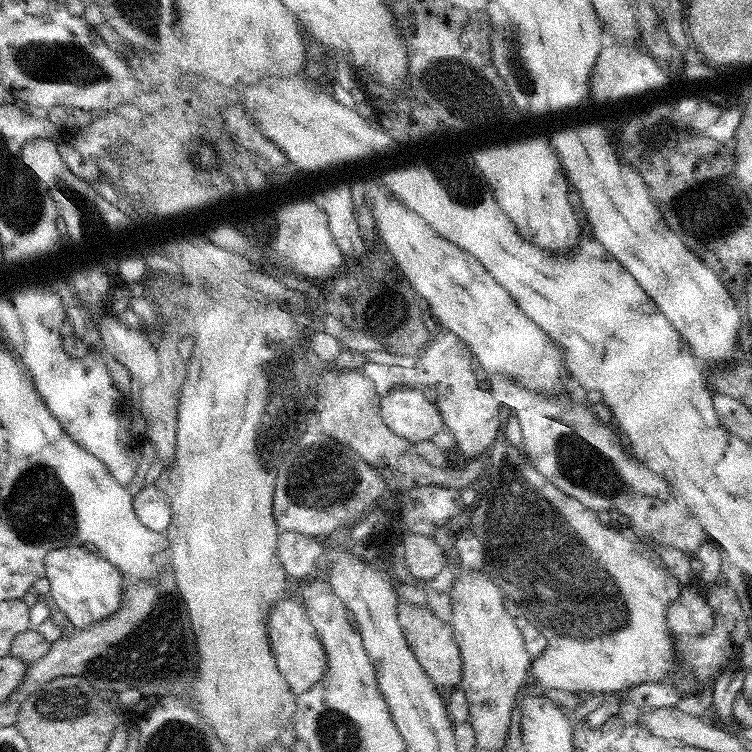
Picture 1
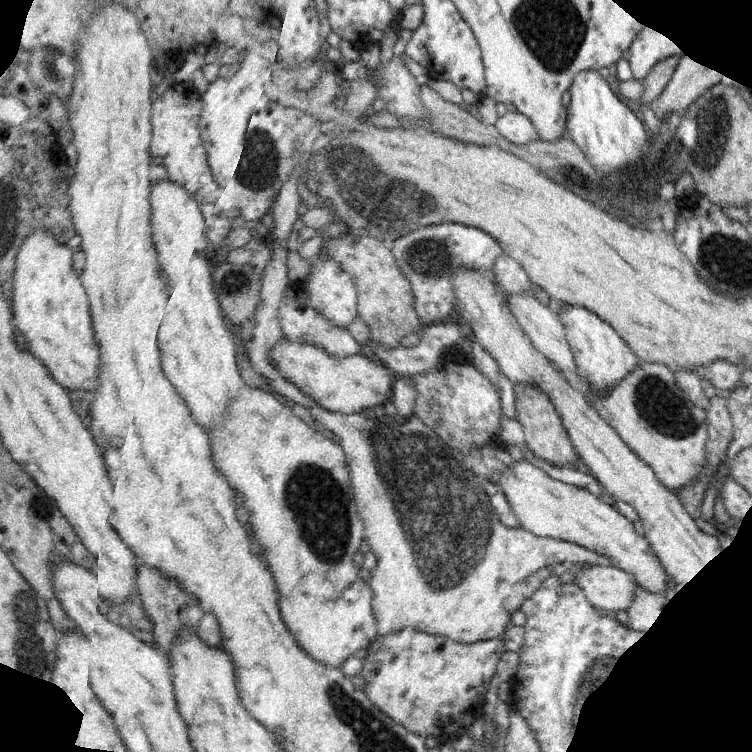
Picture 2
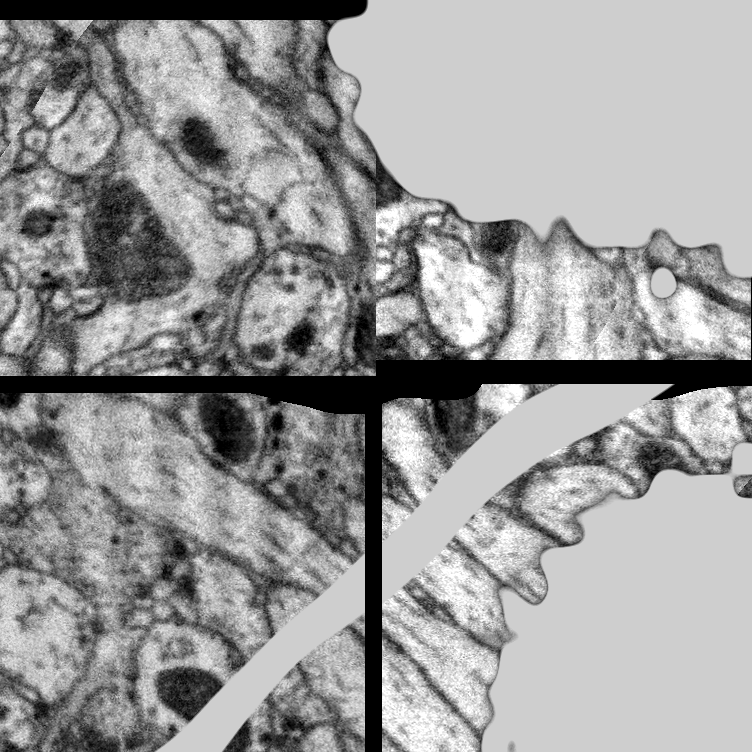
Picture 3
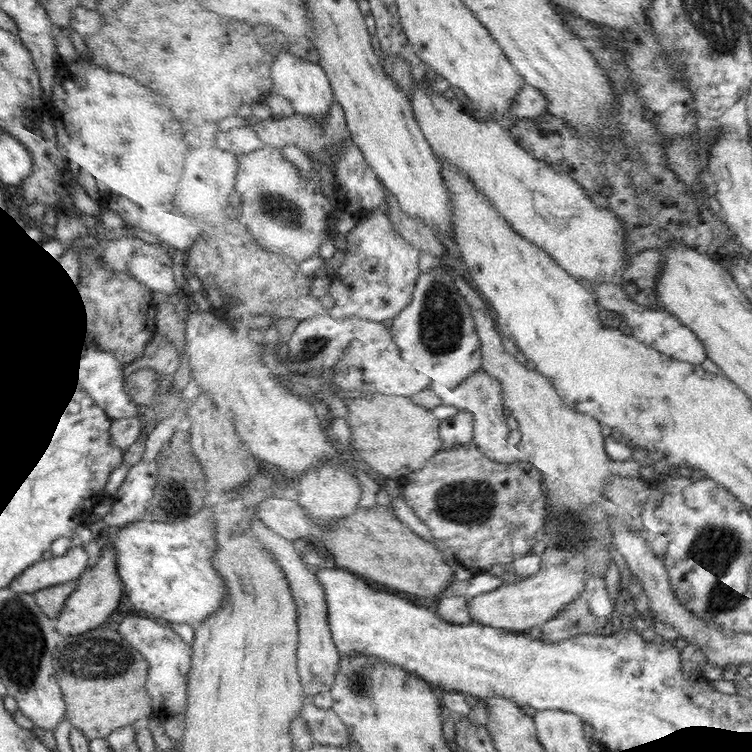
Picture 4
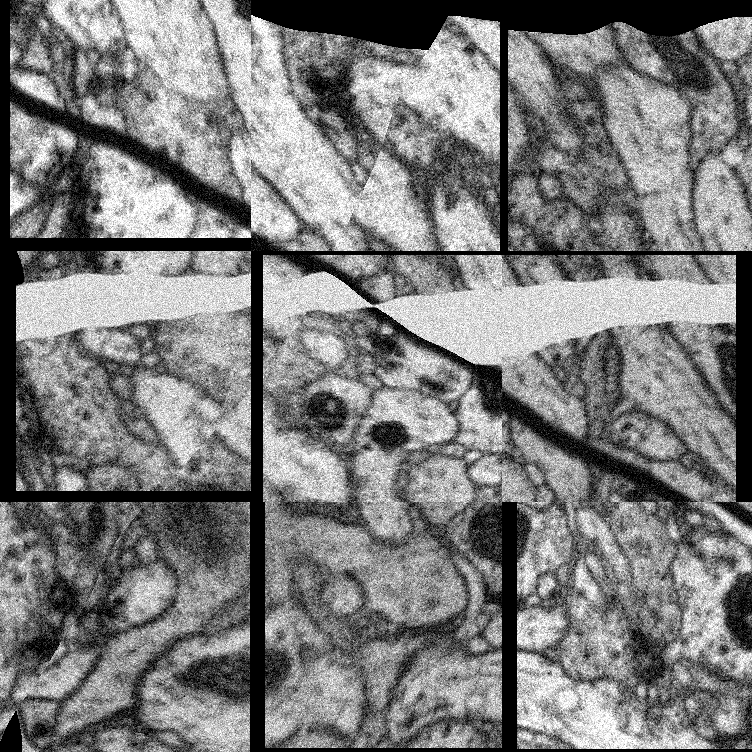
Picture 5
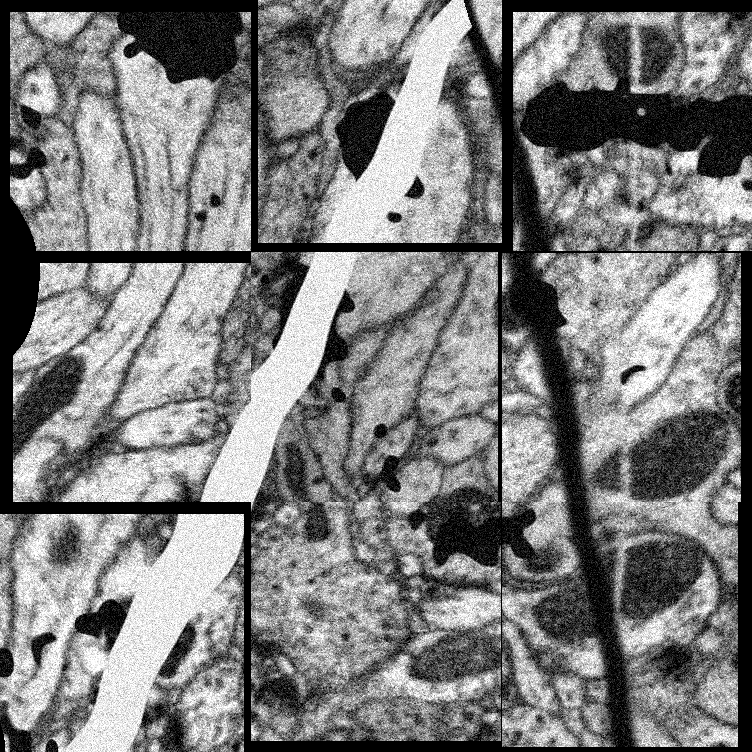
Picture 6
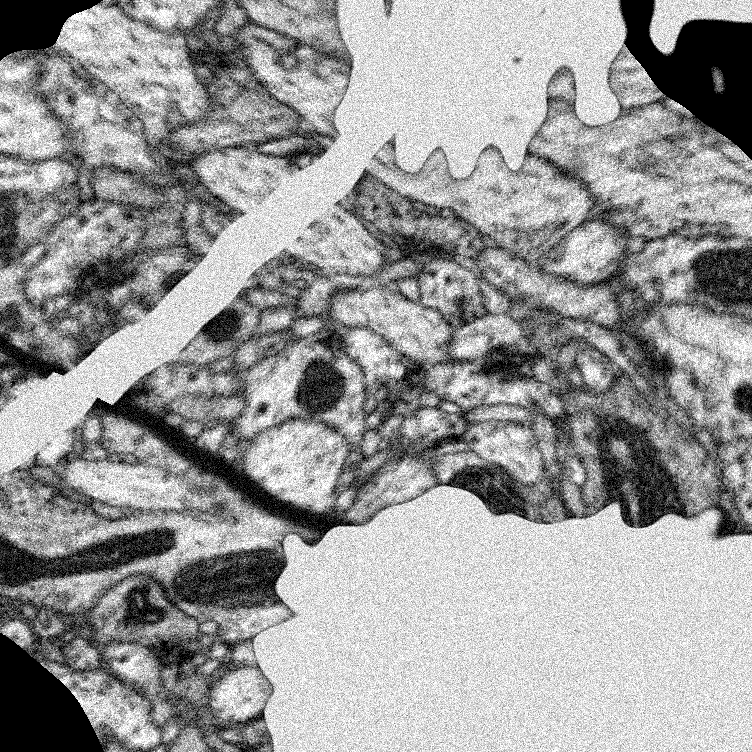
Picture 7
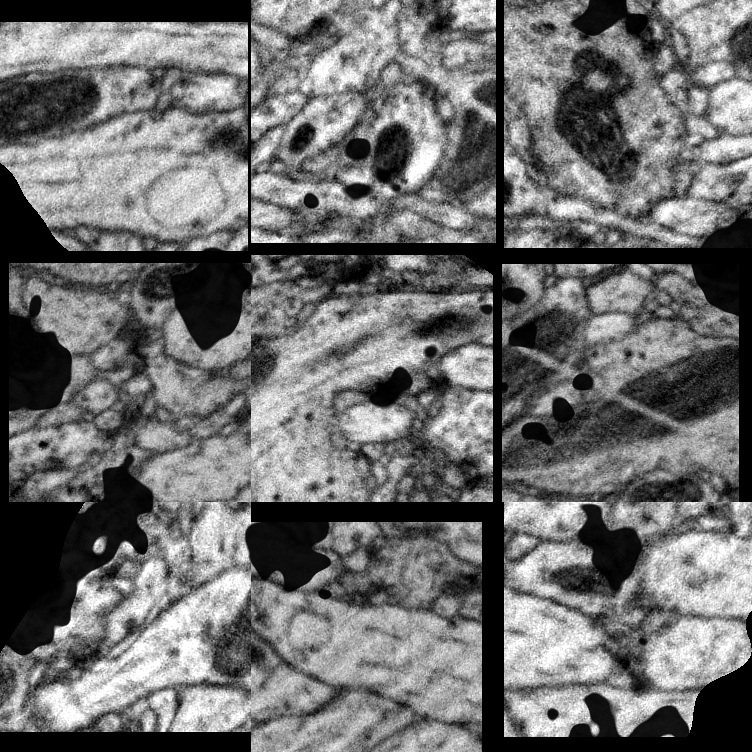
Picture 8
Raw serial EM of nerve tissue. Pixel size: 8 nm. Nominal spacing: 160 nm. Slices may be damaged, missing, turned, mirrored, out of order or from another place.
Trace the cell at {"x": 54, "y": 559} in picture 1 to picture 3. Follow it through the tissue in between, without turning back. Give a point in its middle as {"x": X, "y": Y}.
{"x": 467, "y": 303}

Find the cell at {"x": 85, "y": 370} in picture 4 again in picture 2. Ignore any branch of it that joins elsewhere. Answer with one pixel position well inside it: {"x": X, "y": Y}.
{"x": 444, "y": 43}

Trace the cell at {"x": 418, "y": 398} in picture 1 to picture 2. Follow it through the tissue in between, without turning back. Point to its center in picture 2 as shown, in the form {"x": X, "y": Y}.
{"x": 330, "y": 292}

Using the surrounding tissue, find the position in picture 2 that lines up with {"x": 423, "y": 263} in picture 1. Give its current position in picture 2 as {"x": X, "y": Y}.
{"x": 183, "y": 309}

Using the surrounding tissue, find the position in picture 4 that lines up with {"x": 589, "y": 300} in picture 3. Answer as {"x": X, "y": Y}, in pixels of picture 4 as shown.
{"x": 271, "y": 565}

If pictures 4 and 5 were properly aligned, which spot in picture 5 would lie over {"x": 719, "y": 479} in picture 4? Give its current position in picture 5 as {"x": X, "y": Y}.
{"x": 749, "y": 541}

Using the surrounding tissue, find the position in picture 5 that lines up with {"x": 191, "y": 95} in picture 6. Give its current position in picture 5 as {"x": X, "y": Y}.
{"x": 617, "y": 123}

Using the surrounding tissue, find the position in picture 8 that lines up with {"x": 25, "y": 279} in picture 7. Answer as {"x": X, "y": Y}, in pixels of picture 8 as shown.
{"x": 433, "y": 98}

